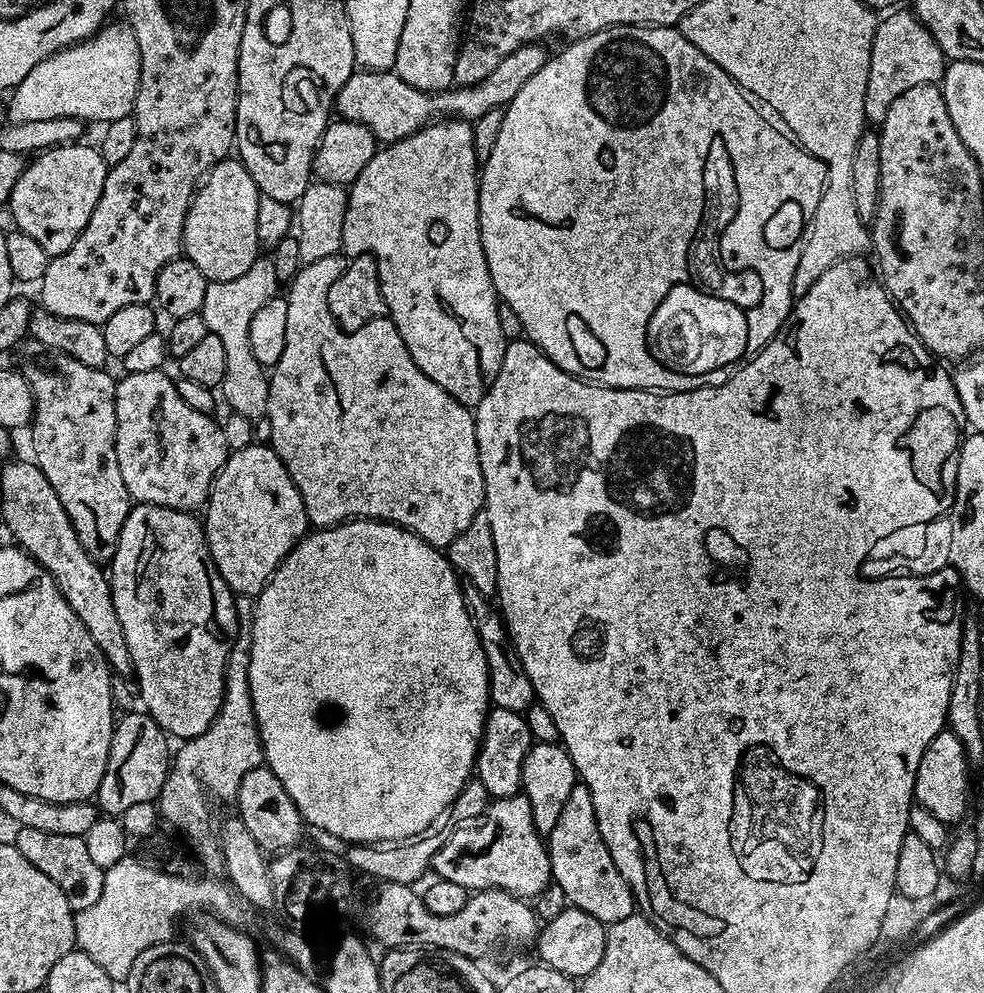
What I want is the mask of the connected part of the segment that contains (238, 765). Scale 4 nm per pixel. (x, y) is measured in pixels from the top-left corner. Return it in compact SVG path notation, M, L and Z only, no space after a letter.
M241 627L236 635L234 646L230 650L230 658L224 671L224 697L222 706L210 722L205 732L196 737L196 776L212 792L217 792L222 799L231 801L236 795L238 786L250 770L264 764L264 751L258 734L258 726L254 718L254 702L250 698L250 638L251 627Z

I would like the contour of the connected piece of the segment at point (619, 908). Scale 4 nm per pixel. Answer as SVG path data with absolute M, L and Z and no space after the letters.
M577 782L574 790L570 790L570 798L546 843L555 887L560 887L571 907L590 914L605 926L617 924L622 922L622 918L633 915L636 899L632 897L626 878L622 878L618 866L614 866L614 858L610 858L606 842L602 842L594 798L590 798L590 790L583 782Z

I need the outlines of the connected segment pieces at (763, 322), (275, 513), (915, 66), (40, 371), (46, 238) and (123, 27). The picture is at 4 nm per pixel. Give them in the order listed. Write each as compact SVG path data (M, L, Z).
M615 24L613 28L603 28L580 40L573 40L560 53L553 55L518 90L518 94L503 109L502 130L498 130L498 138L494 142L494 150L490 150L490 158L483 161L478 172L480 181L480 237L482 250L486 254L486 266L490 270L490 278L496 287L497 297L514 309L514 314L522 321L524 336L531 340L537 348L541 348L548 357L562 370L581 380L604 384L608 388L643 388L661 392L689 392L695 388L713 388L726 382L732 375L752 359L756 353L765 348L776 337L776 332L784 324L784 319L792 310L794 297L792 279L794 270L798 270L798 258L802 258L804 241L808 239L808 231L812 228L814 210L818 210L818 202L822 198L828 182L828 169L816 156L810 155L796 143L791 135L779 132L762 113L761 109L742 91L736 81L731 80L723 70L698 46L694 46L682 35L679 27L654 28L642 24Z
M253 442L229 455L212 484L204 514L204 537L212 561L218 574L222 574L236 596L259 596L267 586L268 579L276 573L276 567L291 554L310 528L302 494L298 494L282 458L278 458L278 454L267 443Z
M892 10L888 16L879 21L872 39L870 50L870 74L866 82L864 95L864 119L879 126L884 123L886 110L890 110L890 102L898 98L898 94L906 94L913 86L923 84L940 84L944 79L946 57L938 42L930 34L930 30L917 18L915 11L896 12Z
M31 338L20 341L14 352L14 364L26 378L34 398L30 425L34 463L46 474L50 486L54 486L54 494L58 494L58 502L62 502L86 554L98 562L111 561L130 507L116 453L116 380L104 368L82 366L82 362Z
M85 142L75 144L61 144L58 148L49 148L47 152L39 153L35 158L29 159L24 166L24 172L14 182L10 209L16 219L15 227L19 231L30 234L42 250L51 258L58 254L66 254L74 242L78 242L78 234L90 222L90 214L94 214L94 206L98 206L98 198L102 198L104 183L108 177L109 165L105 164L100 156L99 147L92 148Z
M108 22L94 36L81 40L79 44L71 44L52 56L47 56L17 88L11 89L12 101L8 104L7 119L13 124L22 122L38 122L41 118L74 118L91 122L101 120L107 122L133 115L136 107L136 91L140 89L140 47L138 38L134 38L134 30L127 23L112 24Z

